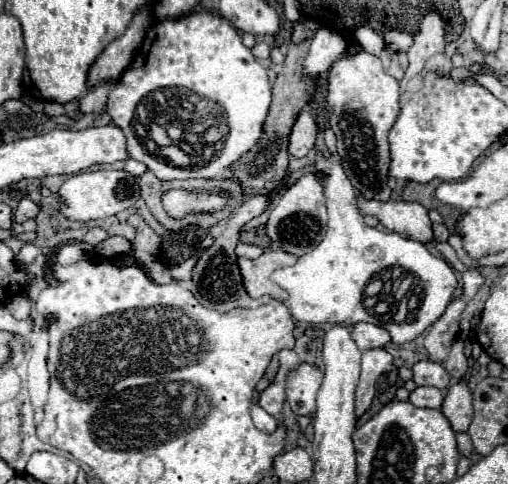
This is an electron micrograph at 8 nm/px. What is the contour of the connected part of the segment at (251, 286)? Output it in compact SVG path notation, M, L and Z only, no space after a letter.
M281 249L265 251L259 259L243 259L241 257L237 263L239 263L243 285L245 285L245 291L249 293L249 297L259 299L263 295L271 295L273 299L285 301L287 299L285 289L271 283L269 277L275 269L293 265L295 261L297 261L297 257L293 257L291 253L285 253Z

